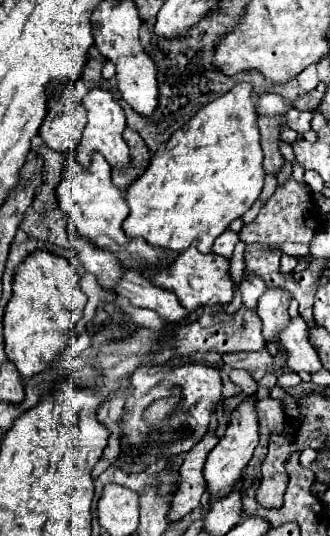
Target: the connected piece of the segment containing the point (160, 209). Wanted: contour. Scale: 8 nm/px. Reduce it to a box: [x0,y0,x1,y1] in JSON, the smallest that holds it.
[122,83,266,253]

